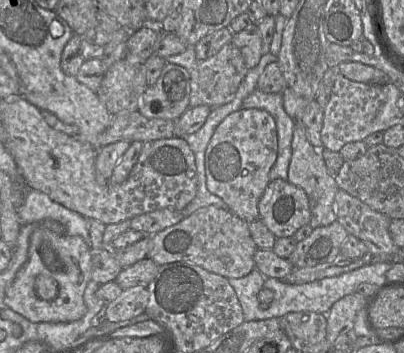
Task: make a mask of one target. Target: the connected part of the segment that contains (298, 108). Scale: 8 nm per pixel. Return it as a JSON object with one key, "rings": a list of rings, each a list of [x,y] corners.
{"rings":[[[286,88],[281,95],[286,113],[295,123],[303,125],[307,138],[313,147],[322,148],[321,129],[324,109],[319,106],[316,100],[307,100],[289,88]]]}

